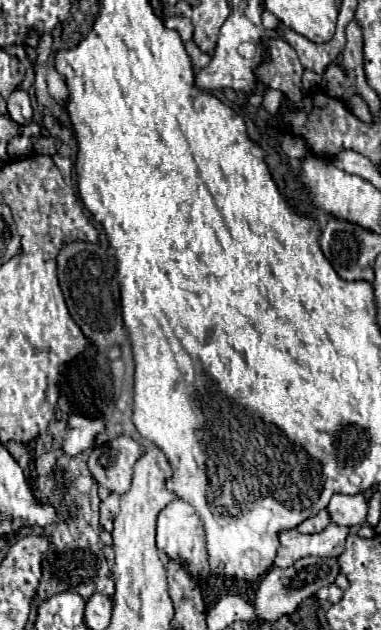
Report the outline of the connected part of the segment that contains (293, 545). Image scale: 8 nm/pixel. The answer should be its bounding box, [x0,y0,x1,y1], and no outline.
[275,524,349,568]

